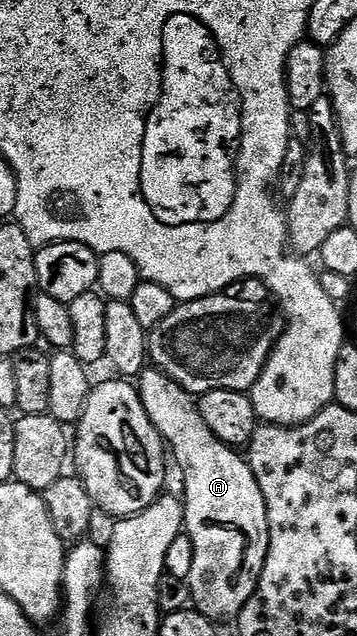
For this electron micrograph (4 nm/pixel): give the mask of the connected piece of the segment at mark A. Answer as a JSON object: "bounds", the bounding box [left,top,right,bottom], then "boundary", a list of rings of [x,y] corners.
{"bounds":[137,369,271,620],"boundary":[[[147,369],[137,376],[138,396],[142,399],[144,409],[152,425],[161,433],[163,440],[183,467],[182,475],[186,478],[186,495],[184,494],[184,531],[192,541],[192,573],[189,577],[190,598],[193,606],[201,615],[209,619],[237,620],[244,605],[254,596],[254,590],[264,569],[264,561],[271,558],[270,518],[266,512],[264,493],[252,473],[249,462],[242,459],[237,450],[228,443],[222,443],[208,429],[208,421],[200,413],[195,396],[190,396],[178,383],[170,380],[167,372]]]}

